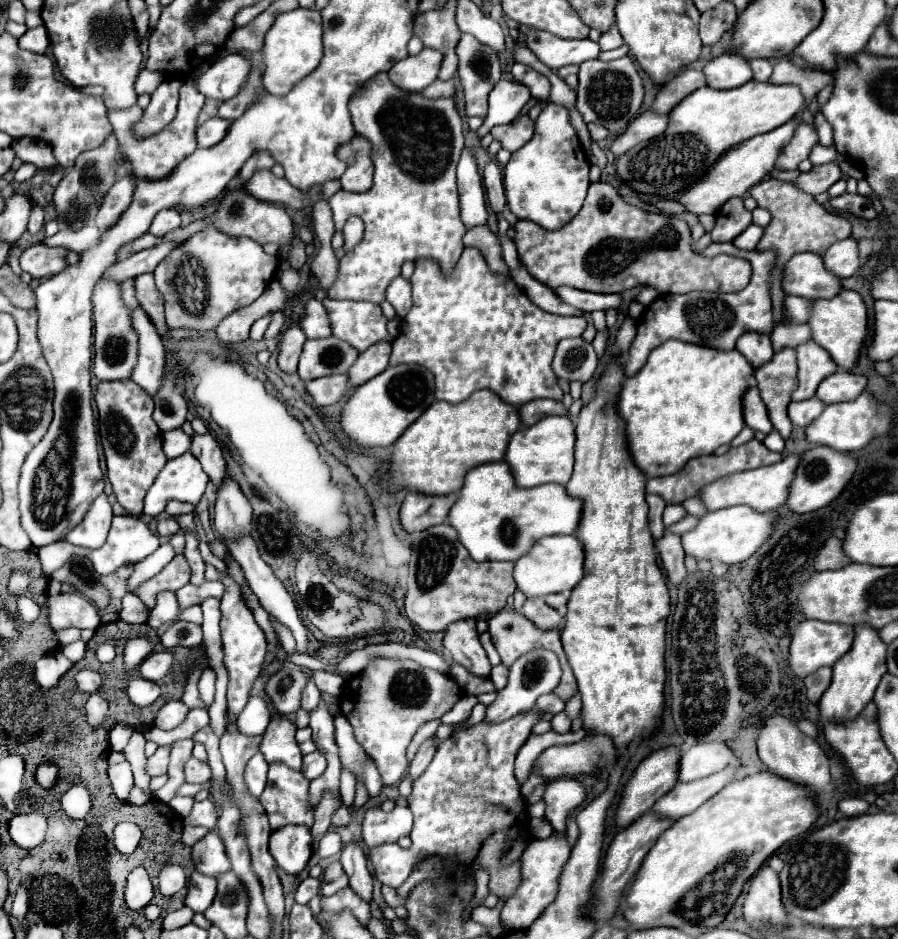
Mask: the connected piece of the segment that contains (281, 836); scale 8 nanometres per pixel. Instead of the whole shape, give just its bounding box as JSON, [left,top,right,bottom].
[270,824,312,874]

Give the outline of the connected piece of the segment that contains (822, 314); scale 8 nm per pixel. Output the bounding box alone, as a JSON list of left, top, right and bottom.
[808,290,868,370]

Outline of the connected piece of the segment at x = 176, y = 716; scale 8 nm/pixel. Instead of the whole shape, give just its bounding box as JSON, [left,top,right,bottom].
[156,702,188,731]

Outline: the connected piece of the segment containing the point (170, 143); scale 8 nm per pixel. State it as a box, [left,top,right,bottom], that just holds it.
[108,82,204,180]

